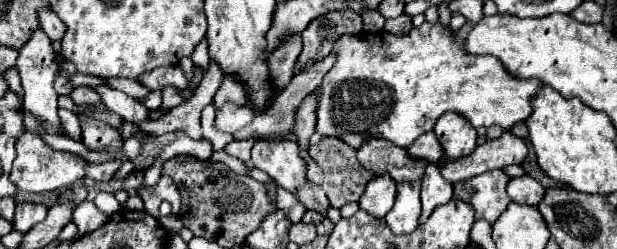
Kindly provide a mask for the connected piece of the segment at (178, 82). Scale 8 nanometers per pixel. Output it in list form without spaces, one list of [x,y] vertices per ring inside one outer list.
[[[170,65],[170,67],[158,67],[150,73],[144,73],[140,79],[140,83],[144,83],[146,87],[154,89],[162,89],[164,85],[176,85],[180,89],[188,89],[188,79],[182,71],[180,65]]]

